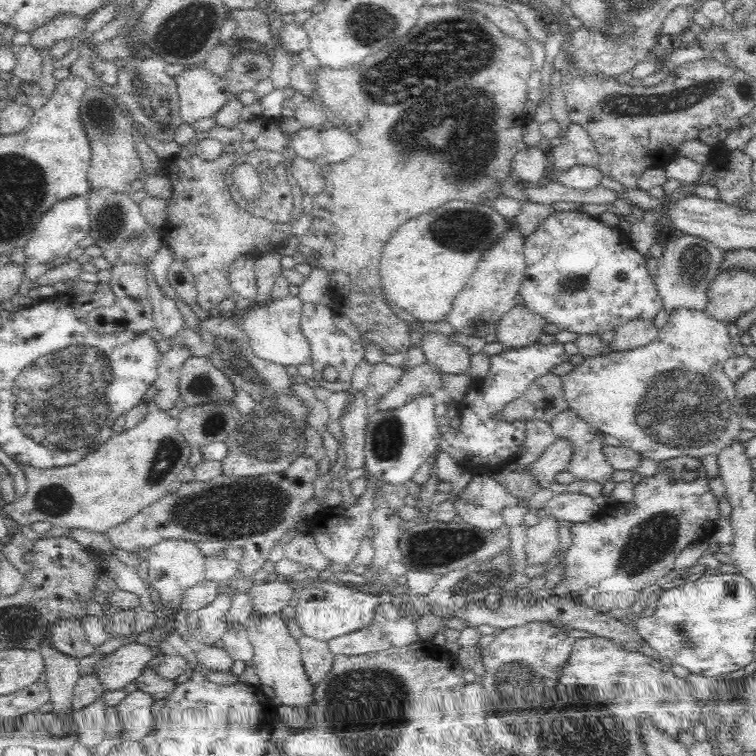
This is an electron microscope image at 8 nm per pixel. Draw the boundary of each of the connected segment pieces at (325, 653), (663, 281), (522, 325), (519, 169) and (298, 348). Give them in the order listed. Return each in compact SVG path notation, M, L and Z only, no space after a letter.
M302 636L297 640L301 648L301 660L304 673L315 689L318 684L331 672L333 654L327 643Z
M684 235L663 245L663 253L655 274L655 285L661 296L664 312L672 314L676 310L706 311L708 290L712 282L723 272L724 252L706 239Z
M522 305L513 306L499 320L494 332L495 342L501 344L503 350L518 350L532 346L543 334L542 327L546 323Z
M526 147L512 162L512 174L522 185L539 184L547 178L546 152L537 147Z
M288 295L286 298L272 300L270 303L249 309L241 323L238 324L246 333L246 340L256 356L285 367L311 364L312 347L300 327L302 306L303 302L297 296Z

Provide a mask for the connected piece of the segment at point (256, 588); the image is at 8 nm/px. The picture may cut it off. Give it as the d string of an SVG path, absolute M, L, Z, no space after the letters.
M275 577L255 583L248 594L252 598L255 613L260 617L281 613L296 596L288 580Z

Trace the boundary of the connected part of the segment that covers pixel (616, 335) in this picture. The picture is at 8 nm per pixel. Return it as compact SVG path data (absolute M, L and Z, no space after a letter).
M630 320L613 331L613 339L609 347L614 352L628 351L650 344L650 341L657 335L658 329L653 322L645 320Z

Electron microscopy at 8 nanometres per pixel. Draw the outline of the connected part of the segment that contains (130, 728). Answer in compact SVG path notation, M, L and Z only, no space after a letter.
M141 690L133 691L124 696L116 706L120 717L122 732L119 738L123 741L142 741L153 730L150 717L152 697Z

